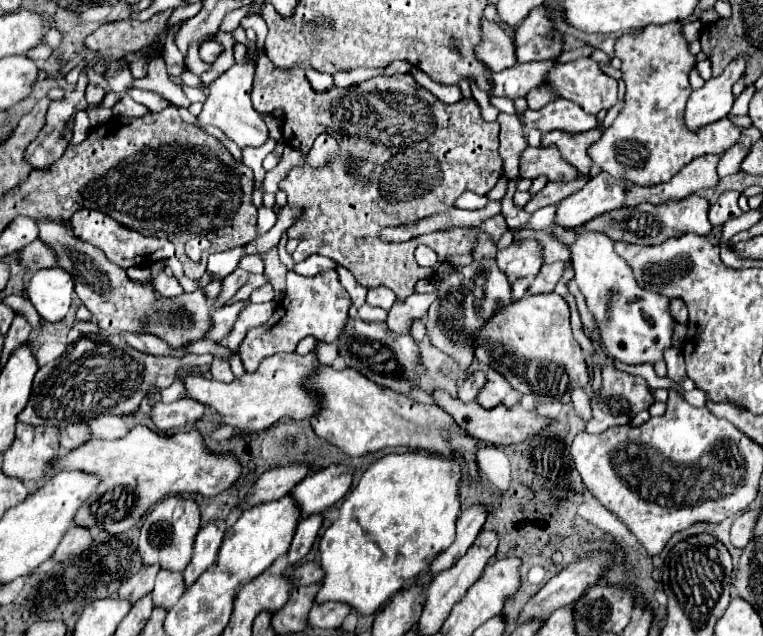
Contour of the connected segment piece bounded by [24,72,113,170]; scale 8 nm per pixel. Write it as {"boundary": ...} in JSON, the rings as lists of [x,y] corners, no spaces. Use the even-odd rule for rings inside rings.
{"boundary":[[[80,72],[80,78],[78,78],[78,82],[76,82],[74,92],[72,92],[70,96],[58,100],[58,102],[50,102],[48,112],[46,112],[46,124],[44,124],[44,128],[38,132],[36,140],[32,140],[32,144],[28,144],[28,148],[26,148],[26,152],[24,152],[24,158],[28,158],[28,164],[32,164],[34,170],[48,170],[48,168],[58,160],[58,156],[64,154],[64,150],[68,148],[68,144],[70,144],[70,140],[72,140],[72,130],[68,128],[68,120],[72,118],[74,110],[82,109],[86,111],[93,128],[104,124],[104,122],[108,122],[108,120],[112,118],[112,109],[91,107],[86,102],[86,86],[88,86],[88,76],[86,76],[86,72]],[[68,106],[72,106],[72,108],[68,108]]]}

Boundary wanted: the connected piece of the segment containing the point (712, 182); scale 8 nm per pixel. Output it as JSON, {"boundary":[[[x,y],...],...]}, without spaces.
{"boundary":[[[712,154],[698,156],[696,160],[692,160],[692,164],[684,166],[670,182],[648,186],[648,188],[630,184],[624,206],[632,208],[640,202],[662,204],[668,200],[680,200],[702,188],[712,188],[718,184],[718,174],[716,174],[718,160],[720,156],[712,156]]]}

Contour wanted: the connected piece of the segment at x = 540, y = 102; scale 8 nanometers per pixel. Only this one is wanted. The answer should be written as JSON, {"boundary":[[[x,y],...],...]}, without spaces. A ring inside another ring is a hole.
{"boundary":[[[534,88],[528,96],[526,96],[526,100],[528,100],[528,108],[532,108],[532,110],[540,110],[548,100],[556,100],[558,96],[554,96],[552,92],[548,92],[546,88]]]}

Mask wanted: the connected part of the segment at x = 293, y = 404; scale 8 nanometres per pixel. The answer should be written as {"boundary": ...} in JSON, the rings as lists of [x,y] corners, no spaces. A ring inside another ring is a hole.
{"boundary":[[[292,352],[292,354],[274,354],[270,358],[264,358],[256,372],[252,374],[246,372],[240,378],[234,378],[234,382],[230,384],[208,380],[200,374],[188,374],[180,380],[184,384],[184,392],[188,398],[216,410],[216,414],[220,416],[220,424],[230,426],[234,434],[242,436],[248,432],[270,428],[282,418],[290,418],[290,420],[310,418],[316,412],[318,404],[304,388],[304,380],[316,370],[316,366],[318,362],[312,352],[306,356]]]}

